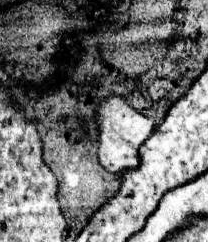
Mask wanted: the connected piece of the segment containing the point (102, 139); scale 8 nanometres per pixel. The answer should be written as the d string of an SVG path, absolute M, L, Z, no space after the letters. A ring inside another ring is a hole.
M111 94L109 98L103 98L95 110L95 124L99 130L99 162L105 170L119 174L125 168L135 168L139 162L137 150L139 146L153 134L155 122L139 114L125 96Z

